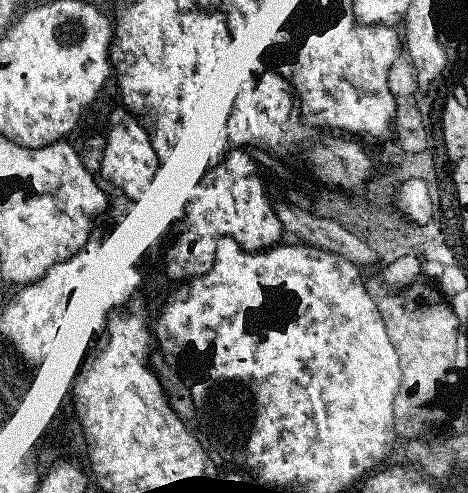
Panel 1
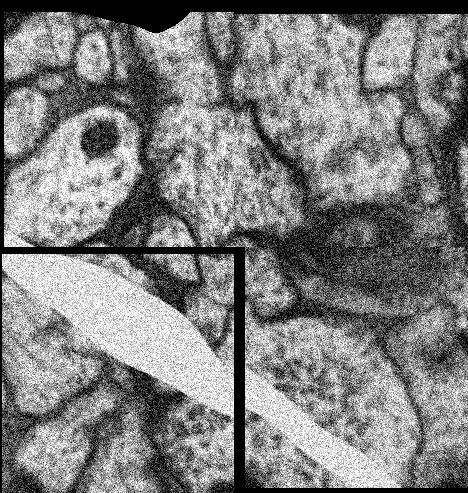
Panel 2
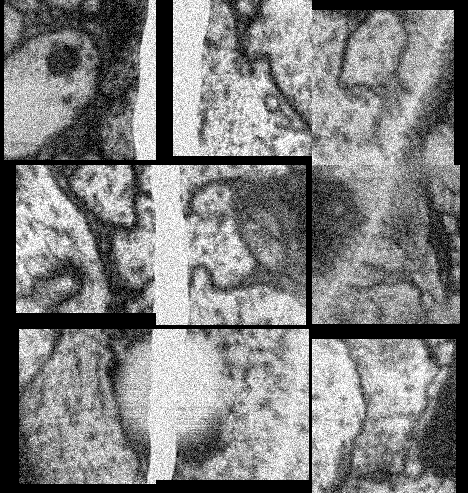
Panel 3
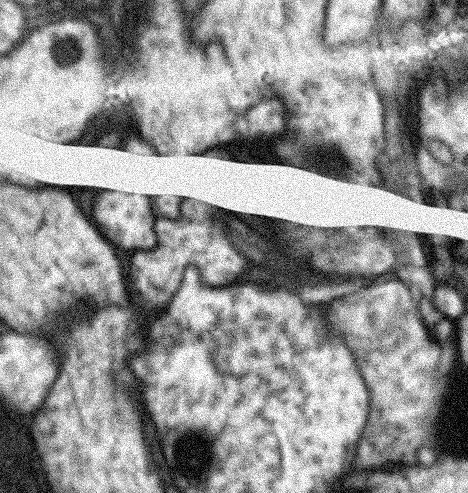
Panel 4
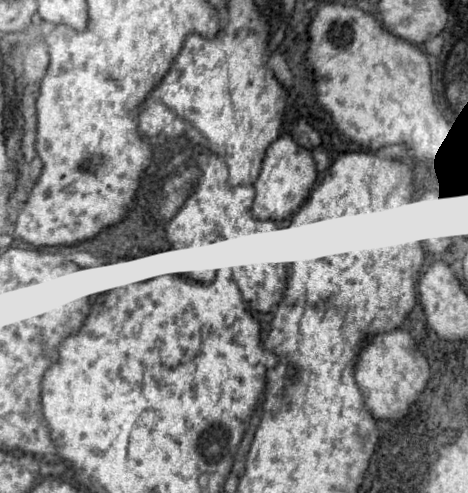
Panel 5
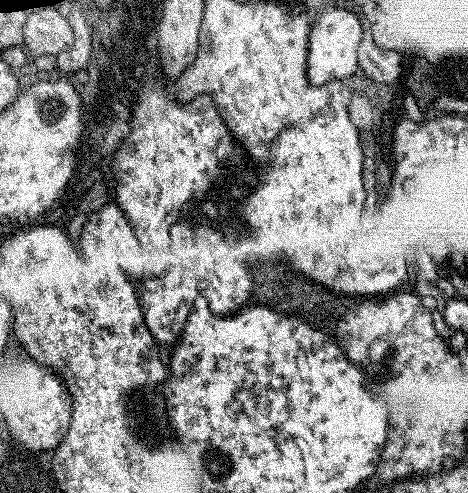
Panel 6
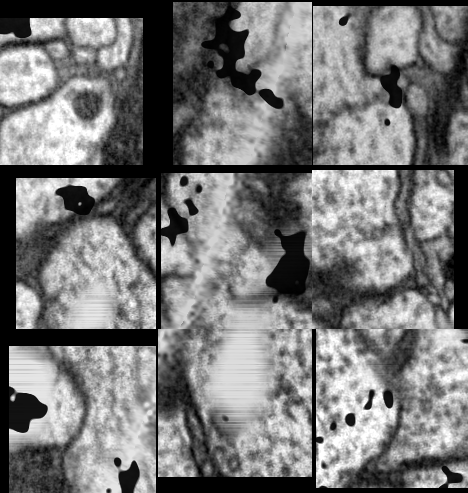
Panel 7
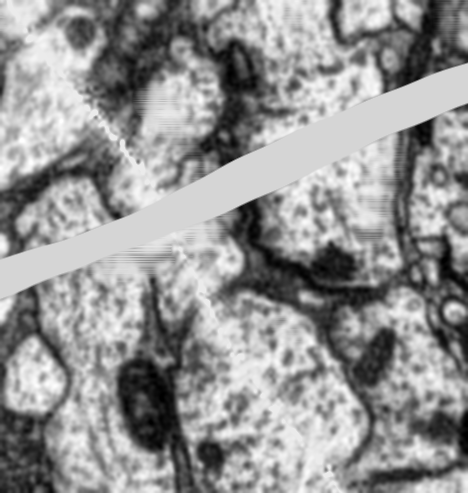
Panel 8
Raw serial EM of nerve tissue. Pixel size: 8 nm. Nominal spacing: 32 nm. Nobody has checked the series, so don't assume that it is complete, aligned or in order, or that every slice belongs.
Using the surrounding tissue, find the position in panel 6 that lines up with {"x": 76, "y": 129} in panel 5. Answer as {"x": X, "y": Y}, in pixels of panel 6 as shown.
{"x": 323, "y": 179}

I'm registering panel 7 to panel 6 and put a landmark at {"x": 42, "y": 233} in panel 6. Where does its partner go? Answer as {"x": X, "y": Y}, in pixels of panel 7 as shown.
{"x": 98, "y": 221}

